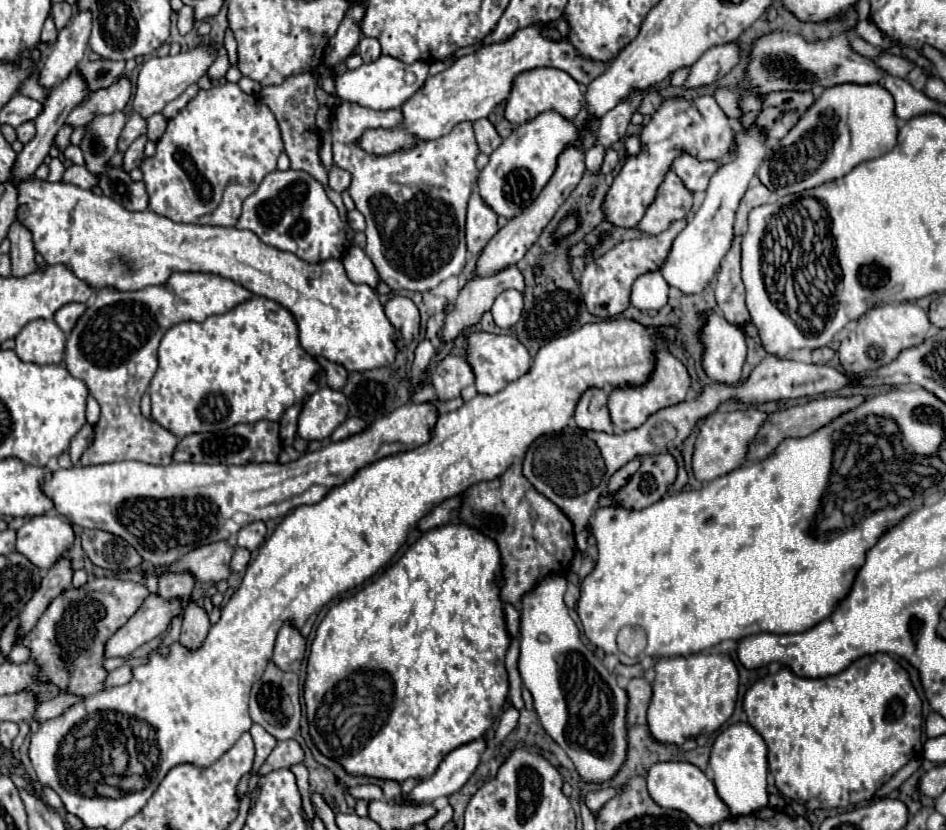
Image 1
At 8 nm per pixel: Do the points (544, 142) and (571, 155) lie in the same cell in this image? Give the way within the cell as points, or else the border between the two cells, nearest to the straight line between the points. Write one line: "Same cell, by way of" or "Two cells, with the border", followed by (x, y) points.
Two cells, with the border (536, 199), (553, 176), (557, 157), (560, 156), (561, 151), (567, 145), (579, 143), (582, 139), (582, 133)

